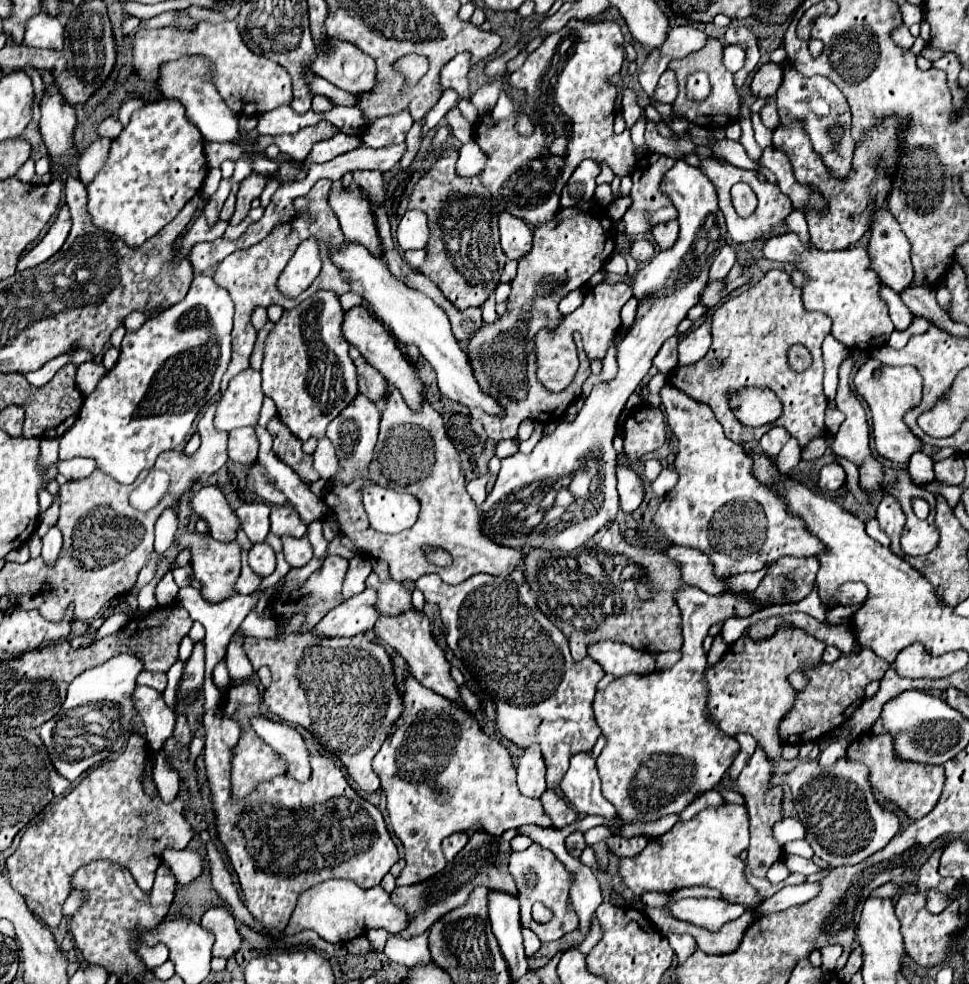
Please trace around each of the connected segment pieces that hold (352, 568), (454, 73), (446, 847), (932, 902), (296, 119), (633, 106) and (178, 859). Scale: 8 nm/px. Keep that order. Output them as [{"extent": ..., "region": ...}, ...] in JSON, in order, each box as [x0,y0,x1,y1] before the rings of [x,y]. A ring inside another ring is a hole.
[{"extent":[343,554,371,598],"region":[[[357,554],[349,560],[349,570],[343,582],[343,598],[351,598],[355,594],[359,594],[365,586],[367,576],[371,574],[371,560],[363,558],[363,554]]]},{"extent":[441,54,471,98],"region":[[[457,54],[443,70],[441,84],[445,88],[453,88],[461,98],[469,98],[469,70],[471,70],[471,54]]]},{"extent":[443,832,469,860],"region":[[[463,832],[447,836],[447,838],[443,840],[443,854],[445,854],[445,858],[451,860],[451,858],[453,858],[453,856],[467,844],[467,840],[469,840],[469,836],[463,834]]]},{"extent":[927,892,947,912],"region":[[[931,892],[929,898],[927,898],[927,906],[929,906],[931,912],[939,912],[939,910],[943,910],[947,906],[947,898],[943,898],[943,894]]]},{"extent":[257,106,323,136],"region":[[[281,106],[259,116],[257,134],[263,134],[263,136],[295,134],[303,126],[311,126],[315,120],[319,122],[319,118],[323,118],[323,114],[315,114],[313,110],[309,110],[307,114],[295,114],[291,106]]]},{"extent":[621,90,643,128],"region":[[[625,90],[625,92],[623,92],[623,110],[621,110],[621,114],[623,114],[623,118],[625,118],[625,122],[627,122],[629,128],[631,128],[631,126],[635,124],[635,120],[643,114],[643,108],[637,104],[635,92],[631,92],[631,90]]]},{"extent":[162,848,203,884],"region":[[[167,848],[162,854],[162,860],[171,866],[179,884],[187,884],[203,872],[203,858],[199,856],[199,852],[191,852],[191,850],[179,852]]]}]

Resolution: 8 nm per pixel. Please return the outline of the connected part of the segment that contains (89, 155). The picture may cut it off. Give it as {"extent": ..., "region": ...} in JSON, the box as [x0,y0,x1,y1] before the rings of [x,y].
{"extent":[77,138,111,186],"region":[[[99,138],[79,156],[77,170],[79,170],[79,178],[85,186],[91,184],[91,180],[97,176],[97,172],[107,162],[109,148],[111,148],[111,138]]]}

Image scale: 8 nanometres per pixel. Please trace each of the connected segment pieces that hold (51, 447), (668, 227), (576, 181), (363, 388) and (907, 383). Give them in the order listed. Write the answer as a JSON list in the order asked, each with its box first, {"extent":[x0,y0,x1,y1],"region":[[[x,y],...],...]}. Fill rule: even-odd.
[{"extent":[40,438,59,470],"region":[[[41,438],[40,441],[40,466],[41,470],[58,461],[59,442],[57,439]]]},{"extent":[651,222,679,250],"region":[[[677,222],[659,224],[659,226],[655,226],[655,230],[651,230],[651,234],[661,250],[669,250],[679,236],[679,226],[677,226]]]},{"extent":[561,158,599,208],"region":[[[589,158],[583,160],[561,192],[561,206],[573,208],[573,206],[581,206],[581,204],[589,202],[595,192],[595,186],[597,186],[595,184],[597,174],[599,174],[599,166]]]},{"extent":[349,348,387,402],"region":[[[351,348],[349,354],[351,354],[351,358],[353,358],[353,362],[355,362],[355,368],[357,368],[359,392],[365,394],[365,396],[367,396],[369,400],[373,400],[373,402],[381,400],[381,398],[383,398],[381,394],[387,392],[387,382],[385,382],[385,378],[379,374],[379,370],[375,370],[375,368],[359,354],[359,350]]]},{"extent":[853,358,923,464],"region":[[[869,358],[859,368],[859,372],[855,374],[853,384],[855,384],[857,394],[871,408],[871,414],[873,414],[873,440],[875,440],[877,452],[883,458],[887,458],[887,460],[893,460],[893,462],[899,462],[899,464],[907,464],[909,456],[913,452],[921,450],[917,436],[903,422],[903,414],[907,410],[911,410],[913,406],[917,406],[919,398],[921,398],[923,378],[921,378],[919,370],[913,368],[913,366],[893,368],[893,366],[885,366],[883,362],[879,362],[875,358]]]}]

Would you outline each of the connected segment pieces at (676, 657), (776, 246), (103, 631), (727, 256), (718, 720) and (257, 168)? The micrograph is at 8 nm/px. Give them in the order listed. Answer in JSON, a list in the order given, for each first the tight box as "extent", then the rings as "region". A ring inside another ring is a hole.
[{"extent":[656,651,681,671],"region":[[[669,651],[669,652],[661,652],[659,654],[659,658],[657,658],[656,671],[663,671],[670,669],[675,662],[679,661],[681,658],[680,651]]]},{"extent":[763,234,895,352],"region":[[[783,234],[769,238],[763,246],[763,258],[799,264],[807,274],[809,282],[803,286],[805,308],[825,312],[833,322],[833,336],[851,350],[871,352],[877,344],[879,348],[887,344],[891,332],[895,330],[887,304],[879,298],[879,276],[871,270],[865,246],[851,246],[849,250],[821,252],[817,248],[809,250],[801,246],[795,234]]]},{"extent":[93,610,131,640],"region":[[[123,610],[123,612],[111,614],[111,616],[103,622],[103,626],[97,630],[97,636],[95,636],[93,640],[99,640],[99,638],[103,638],[103,636],[109,636],[109,634],[119,632],[119,628],[123,628],[125,622],[129,622],[129,618],[131,618],[129,610]]]},{"extent":[709,246,735,282],"region":[[[723,246],[721,252],[719,252],[719,256],[715,258],[711,270],[709,270],[709,282],[725,278],[729,274],[733,262],[735,262],[735,248],[733,246]]]},{"extent":[705,624,825,760],"region":[[[789,624],[777,626],[777,630],[763,640],[753,640],[743,632],[717,664],[705,668],[709,722],[727,736],[749,732],[755,736],[769,760],[781,760],[783,742],[779,738],[779,724],[797,700],[797,690],[787,678],[793,672],[803,672],[823,664],[825,646],[825,642]]]},{"extent":[252,154,277,174],"region":[[[257,154],[257,157],[253,155],[252,170],[253,172],[263,172],[263,174],[273,174],[273,172],[277,172],[277,160],[270,160],[261,154]]]}]

